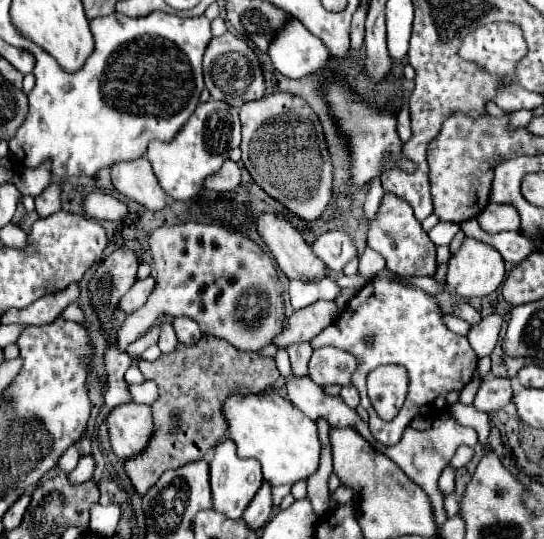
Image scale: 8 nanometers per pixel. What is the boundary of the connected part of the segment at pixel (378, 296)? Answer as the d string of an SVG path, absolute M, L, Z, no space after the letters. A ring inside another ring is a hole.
M385 277L371 279L359 293L355 293L349 299L343 313L329 327L325 327L315 339L311 339L313 349L327 345L349 351L353 357L357 357L359 367L357 373L353 373L351 383L357 387L361 395L361 405L369 413L369 427L375 439L385 445L395 445L413 417L439 415L447 407L447 393L461 391L473 379L479 363L479 357L469 347L469 341L461 335L455 335L443 325L441 309L437 307L431 295L415 287L405 287L403 283ZM367 335L373 337L371 347L363 343ZM391 363L407 367L411 383L403 409L393 421L387 423L371 407L365 389L365 377L375 367L391 365Z

